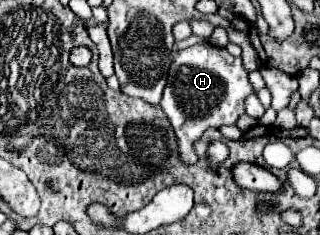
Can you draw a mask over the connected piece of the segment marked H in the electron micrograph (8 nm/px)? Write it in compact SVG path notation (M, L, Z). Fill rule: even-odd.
M204 41L178 51L178 55L174 57L168 69L168 83L160 107L170 119L174 133L178 137L180 159L188 165L196 163L192 143L208 127L218 129L222 125L234 125L238 117L244 115L244 101L252 91L254 89L248 81L246 69L242 67L242 59L232 57L224 47L220 49Z

